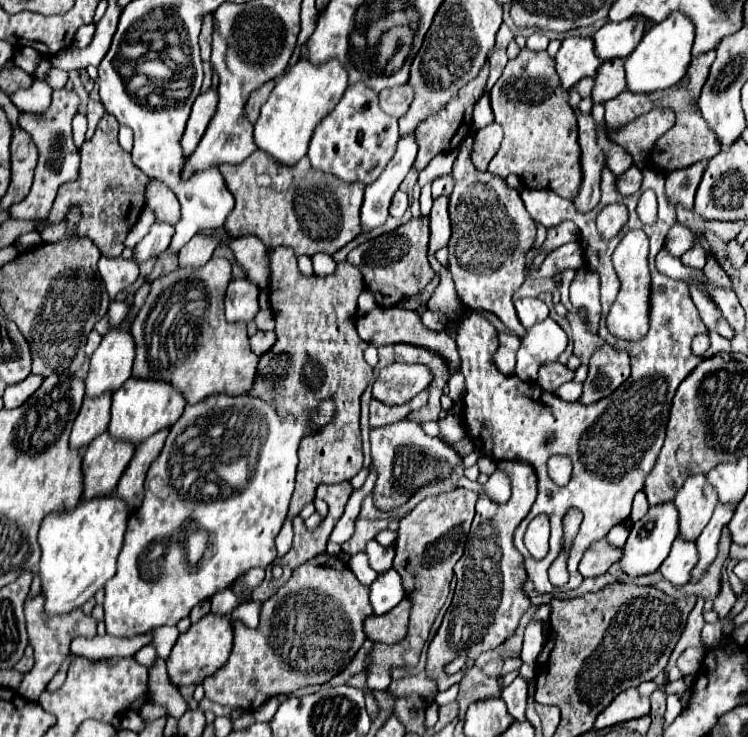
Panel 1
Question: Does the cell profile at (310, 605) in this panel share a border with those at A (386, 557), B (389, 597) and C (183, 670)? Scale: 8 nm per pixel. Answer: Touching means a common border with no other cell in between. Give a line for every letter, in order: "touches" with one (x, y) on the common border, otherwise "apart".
A: apart
B: touches (369, 600)
C: touches (228, 655)

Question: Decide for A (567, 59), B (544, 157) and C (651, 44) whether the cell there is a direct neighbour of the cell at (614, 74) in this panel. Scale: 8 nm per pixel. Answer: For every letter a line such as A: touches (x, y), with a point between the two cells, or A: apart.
A: touches (597, 69)
B: apart
C: touches (624, 73)

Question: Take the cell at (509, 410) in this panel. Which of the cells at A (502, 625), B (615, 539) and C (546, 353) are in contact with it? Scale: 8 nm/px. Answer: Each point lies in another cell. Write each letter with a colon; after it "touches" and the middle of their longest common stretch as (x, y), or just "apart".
A: touches (524, 518)
B: touches (612, 527)
C: touches (518, 377)

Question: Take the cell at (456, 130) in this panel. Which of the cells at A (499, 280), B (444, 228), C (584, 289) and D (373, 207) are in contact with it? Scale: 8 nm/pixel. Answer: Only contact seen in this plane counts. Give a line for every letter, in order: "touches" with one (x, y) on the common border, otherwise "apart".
A: touches (463, 139)
B: apart
C: apart
D: touches (417, 150)

